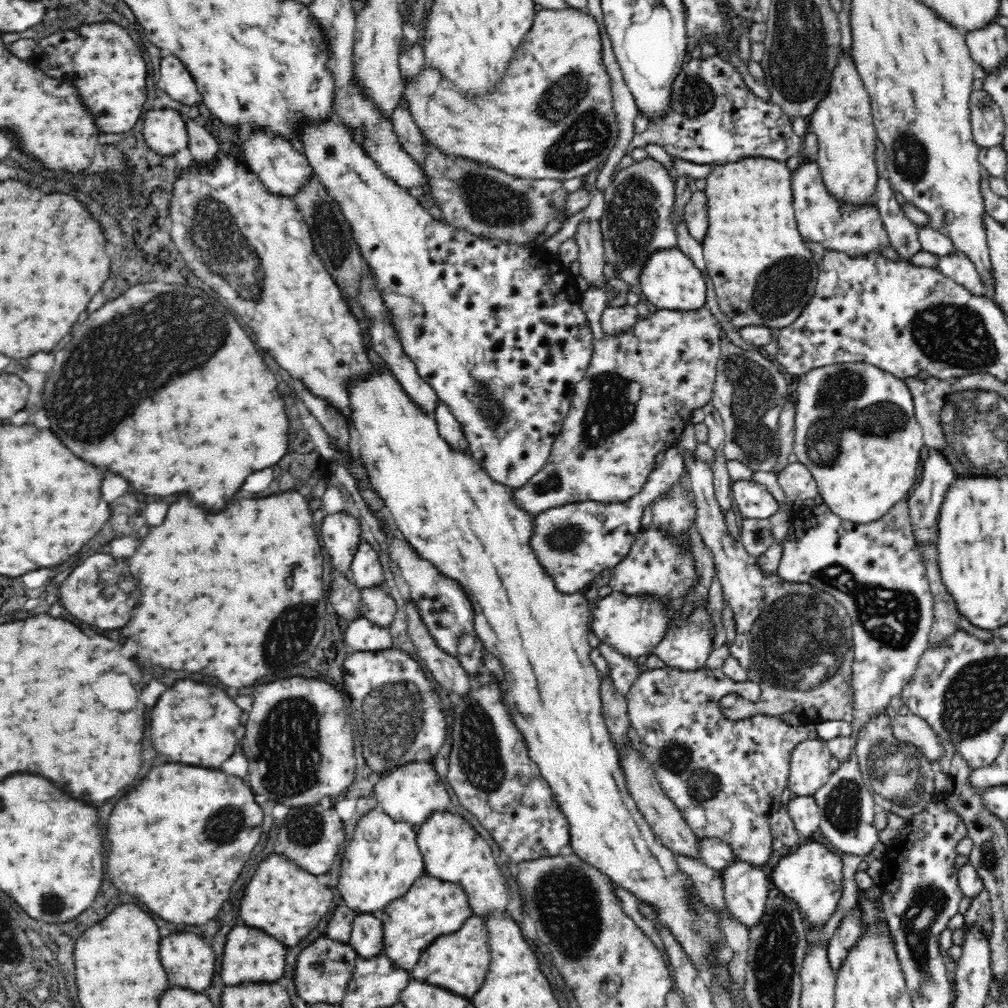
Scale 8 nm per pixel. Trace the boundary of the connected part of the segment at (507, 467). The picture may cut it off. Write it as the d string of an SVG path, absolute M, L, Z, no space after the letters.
M333 115L321 119L304 118L301 122L296 121L293 131L299 143L299 149L308 157L313 173L318 175L320 182L330 191L330 195L340 201L346 219L354 231L354 239L358 241L358 246L361 248L363 260L372 267L372 273L376 275L378 285L383 290L384 298L387 299L387 305L394 313L392 318L400 331L400 341L403 342L404 350L407 351L408 357L416 363L419 373L436 389L438 398L448 403L450 411L462 424L464 435L468 439L468 450L496 482L509 486L512 490L527 485L548 462L553 442L570 410L576 384L584 378L584 371L591 359L593 332L589 320L581 309L582 294L575 286L574 275L570 272L569 267L560 264L558 255L549 256L545 253L540 243L537 248L533 249L528 246L518 247L499 241L488 241L476 237L474 234L456 230L441 218L432 217L428 210L409 193L408 189L398 186L378 169L375 160L367 155L363 146L355 140L347 126Z

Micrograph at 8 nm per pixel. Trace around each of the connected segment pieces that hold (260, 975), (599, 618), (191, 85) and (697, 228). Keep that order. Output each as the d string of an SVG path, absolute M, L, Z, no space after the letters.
M236 926L228 934L226 956L222 964L222 980L226 986L240 986L246 982L276 982L284 976L284 946L276 942L268 934L260 934L260 930L252 930L246 926Z
M612 591L609 596L597 598L591 603L591 630L601 643L608 644L620 655L639 662L653 654L668 626L668 611L650 597L628 597Z
M174 53L162 56L160 60L160 78L164 90L179 103L184 105L200 105L202 98L196 88L194 77L184 66L183 59Z
M693 189L693 193L687 202L685 202L683 218L686 220L686 226L692 239L698 243L704 243L708 235L708 197L703 191Z

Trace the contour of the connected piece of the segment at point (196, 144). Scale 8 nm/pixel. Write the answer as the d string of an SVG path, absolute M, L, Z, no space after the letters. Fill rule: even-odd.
M186 118L186 129L189 138L189 149L194 161L209 163L215 159L219 151L218 142L203 124L203 118Z

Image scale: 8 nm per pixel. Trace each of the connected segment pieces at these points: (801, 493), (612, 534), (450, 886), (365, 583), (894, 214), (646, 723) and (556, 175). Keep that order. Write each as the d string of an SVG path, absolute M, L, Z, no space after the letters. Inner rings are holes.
M800 461L788 463L776 476L789 503L820 496L812 473Z
M674 450L663 465L648 476L640 493L626 502L576 502L535 515L532 549L544 569L554 577L559 592L568 595L584 592L594 585L594 578L600 576L600 572L611 569L629 553L633 538L640 530L644 508L674 488L685 466L684 462L685 451Z
M422 873L400 898L396 898L377 912L384 925L383 950L399 967L411 972L423 950L440 935L460 930L472 916L468 893L460 883Z
M364 540L357 544L356 552L351 560L351 571L359 590L385 583L379 552L374 550L372 544Z
M880 176L878 190L876 190L876 202L884 230L888 234L890 247L896 251L900 259L907 261L922 251L918 239L917 228L903 213L901 205L894 197L894 190L889 180Z
M664 665L663 668L654 668L646 670L646 672L640 672L634 684L630 687L628 694L625 694L627 700L627 711L631 721L631 726L636 730L638 738L642 740L644 744L643 754L645 760L651 764L653 768L654 776L660 783L661 789L668 795L668 798L679 807L683 812L684 820L691 826L691 829L701 839L704 838L719 838L724 842L730 844L734 853L738 855L738 859L741 862L749 863L754 867L762 867L771 857L771 828L769 827L770 819L777 812L780 802L782 802L782 790L788 786L788 778L790 776L791 766L791 754L792 750L800 744L808 740L808 730L806 730L804 723L798 726L789 725L780 717L767 717L766 715L756 715L743 720L730 720L724 716L722 708L718 705L718 702L722 698L726 698L728 694L737 694L744 698L744 700L750 700L750 702L758 702L761 698L761 681L747 679L744 682L736 682L732 678L728 677L721 668L697 668L696 670L682 670L675 666Z
M564 7L563 9L544 9L539 8L536 13L536 18L530 32L522 44L519 46L519 50L516 50L515 58L512 59L512 70L508 74L508 78L502 82L502 90L482 98L482 100L474 100L472 102L476 104L474 108L464 108L464 96L462 94L454 94L454 90L449 82L441 76L437 70L432 70L429 66L426 66L426 70L420 74L419 78L414 78L412 84L404 84L404 97L408 97L410 107L408 108L413 120L417 123L418 128L422 135L426 136L439 148L444 150L444 153L449 155L460 155L462 157L470 157L478 159L478 161L488 162L492 166L496 166L499 170L512 174L517 178L548 178L548 179L563 179L564 181L581 178L590 174L592 170L596 170L598 166L602 166L606 163L606 158L610 152L614 152L616 144L618 144L618 138L620 138L620 122L618 122L618 116L616 116L616 110L614 110L614 92L612 92L612 78L608 76L608 70L604 65L604 44L602 44L602 26L598 24L598 20L589 13L588 10L584 10L581 7Z

